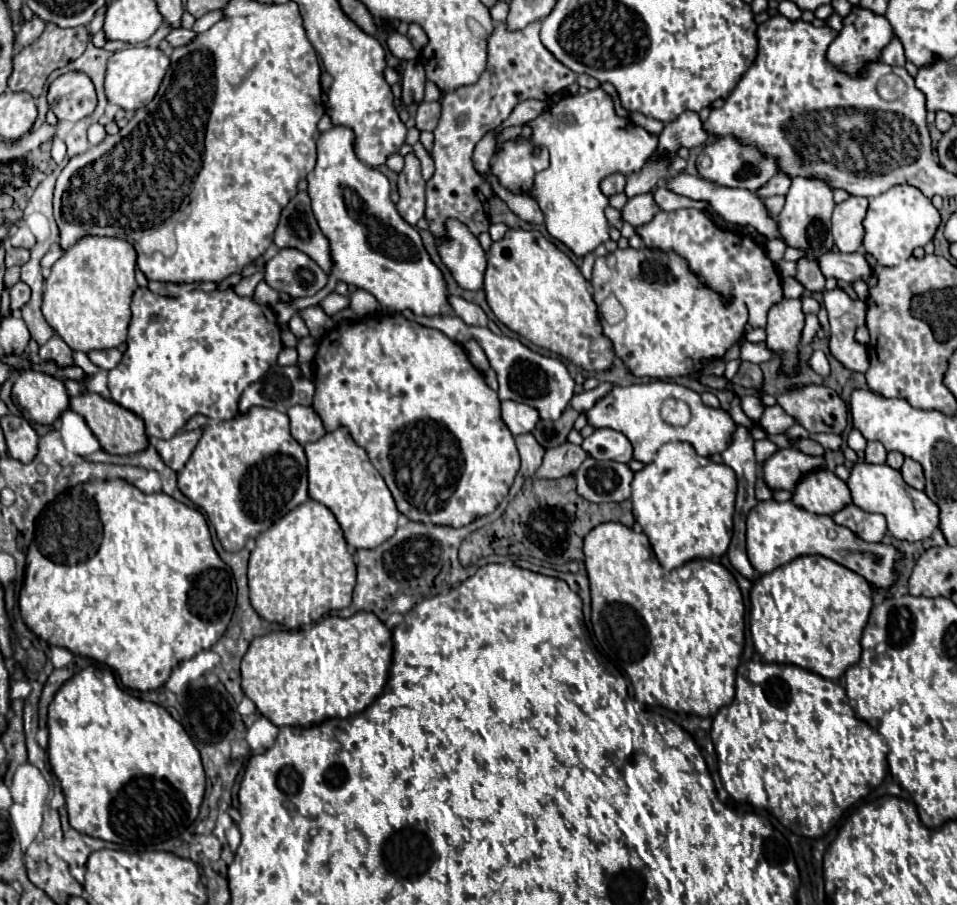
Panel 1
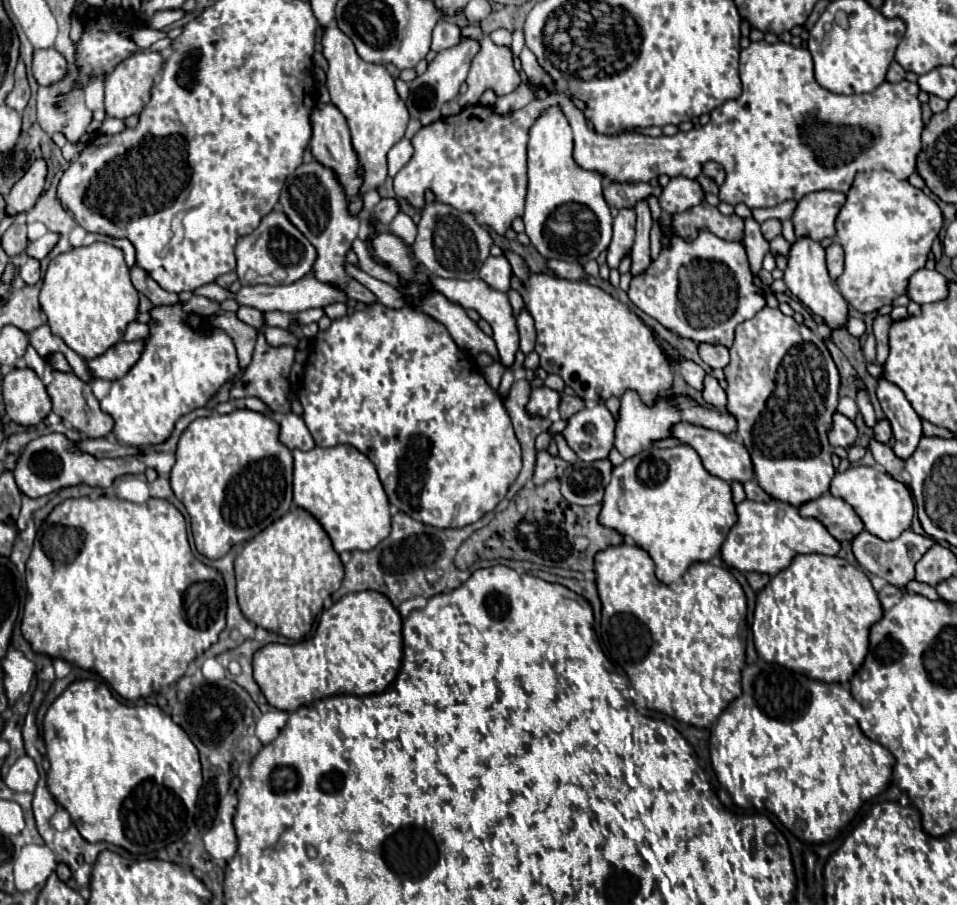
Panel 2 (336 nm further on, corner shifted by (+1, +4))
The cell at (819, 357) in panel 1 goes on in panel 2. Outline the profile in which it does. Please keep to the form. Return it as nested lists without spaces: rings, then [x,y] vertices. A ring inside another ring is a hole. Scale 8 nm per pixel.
[[[841,397],[841,399],[839,399],[839,407],[837,407],[837,411],[839,411],[841,415],[845,415],[845,417],[849,417],[849,419],[853,421],[853,419],[855,419],[855,415],[859,413],[859,407],[857,407],[855,399]]]

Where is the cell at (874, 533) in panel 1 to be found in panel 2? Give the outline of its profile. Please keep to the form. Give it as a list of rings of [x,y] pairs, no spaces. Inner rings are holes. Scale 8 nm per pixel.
[[[823,493],[821,497],[807,501],[799,507],[801,517],[813,517],[837,539],[851,541],[859,531],[863,531],[863,523],[847,501],[833,497],[831,493]]]

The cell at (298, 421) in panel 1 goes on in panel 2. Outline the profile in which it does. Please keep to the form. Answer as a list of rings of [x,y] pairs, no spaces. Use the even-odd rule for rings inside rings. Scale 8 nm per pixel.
[[[295,413],[283,415],[281,421],[279,421],[279,427],[281,427],[281,431],[279,431],[279,441],[281,441],[285,447],[289,447],[291,451],[293,451],[293,449],[309,451],[309,449],[315,447],[313,437],[311,437],[309,429],[305,427],[305,423],[303,423],[303,419],[301,419],[299,415],[295,415]]]

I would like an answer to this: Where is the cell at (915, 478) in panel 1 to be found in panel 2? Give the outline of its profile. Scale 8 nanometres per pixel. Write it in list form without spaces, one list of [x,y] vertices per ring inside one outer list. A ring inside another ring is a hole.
[[[883,375],[877,379],[877,399],[893,427],[893,451],[897,457],[907,459],[923,437],[921,419],[907,401],[905,393],[901,393],[901,389],[897,389],[891,381],[885,381]]]

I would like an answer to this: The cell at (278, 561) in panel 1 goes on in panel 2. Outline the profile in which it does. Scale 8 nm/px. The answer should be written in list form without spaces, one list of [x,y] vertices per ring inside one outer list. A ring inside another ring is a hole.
[[[293,505],[287,515],[243,547],[235,559],[235,577],[243,615],[257,627],[299,641],[311,631],[315,617],[323,609],[323,601],[339,589],[343,563],[319,521]]]

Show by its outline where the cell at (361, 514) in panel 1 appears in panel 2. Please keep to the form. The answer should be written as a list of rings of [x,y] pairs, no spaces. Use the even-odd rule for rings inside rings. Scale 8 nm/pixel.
[[[337,445],[337,447],[313,447],[311,451],[293,451],[293,503],[307,513],[311,513],[325,533],[329,535],[333,549],[337,553],[343,551],[369,551],[375,545],[379,545],[391,529],[391,513],[389,513],[389,501],[383,491],[383,485],[379,481],[377,469],[369,457],[365,457],[361,451],[353,449],[351,445]]]

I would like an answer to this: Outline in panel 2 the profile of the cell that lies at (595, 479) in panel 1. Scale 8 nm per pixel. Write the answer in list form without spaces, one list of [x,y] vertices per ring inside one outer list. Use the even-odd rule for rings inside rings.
[[[609,459],[585,463],[579,461],[569,465],[565,473],[559,477],[561,495],[573,505],[595,505],[601,503],[603,491],[609,485],[613,465]]]

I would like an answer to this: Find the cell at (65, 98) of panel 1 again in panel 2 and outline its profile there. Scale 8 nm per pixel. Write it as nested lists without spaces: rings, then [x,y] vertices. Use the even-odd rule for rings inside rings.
[[[35,49],[33,51],[33,75],[39,85],[51,85],[65,77],[67,61],[55,49]]]

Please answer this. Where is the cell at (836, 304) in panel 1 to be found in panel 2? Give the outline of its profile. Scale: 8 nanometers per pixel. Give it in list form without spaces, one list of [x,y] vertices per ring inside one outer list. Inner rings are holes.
[[[831,243],[825,249],[825,257],[827,257],[827,269],[829,269],[831,279],[837,279],[843,273],[843,261],[845,261],[841,245],[839,243]]]

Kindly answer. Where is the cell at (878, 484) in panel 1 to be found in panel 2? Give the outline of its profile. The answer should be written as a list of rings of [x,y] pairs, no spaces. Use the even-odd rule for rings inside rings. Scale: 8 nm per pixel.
[[[857,465],[857,467],[849,467],[845,473],[837,473],[831,481],[829,493],[833,497],[841,497],[843,501],[847,501],[863,521],[865,531],[869,531],[871,535],[877,535],[879,539],[885,539],[885,541],[897,539],[905,529],[911,527],[915,505],[909,489],[903,483],[895,481],[889,473],[877,471],[875,467]]]

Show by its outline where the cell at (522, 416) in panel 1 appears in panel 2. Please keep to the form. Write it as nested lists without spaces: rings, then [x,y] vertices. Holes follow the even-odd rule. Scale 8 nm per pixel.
[[[537,387],[531,391],[531,399],[529,399],[529,405],[527,405],[527,411],[531,415],[541,415],[541,417],[547,417],[547,413],[551,409],[557,409],[559,407],[559,391],[555,389],[549,389],[549,387]]]

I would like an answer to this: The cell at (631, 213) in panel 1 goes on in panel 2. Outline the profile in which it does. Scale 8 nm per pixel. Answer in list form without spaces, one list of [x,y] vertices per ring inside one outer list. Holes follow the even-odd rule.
[[[675,177],[663,189],[659,203],[663,211],[673,215],[673,213],[683,213],[691,209],[693,205],[699,205],[703,199],[705,199],[705,193],[697,181],[687,177]]]

